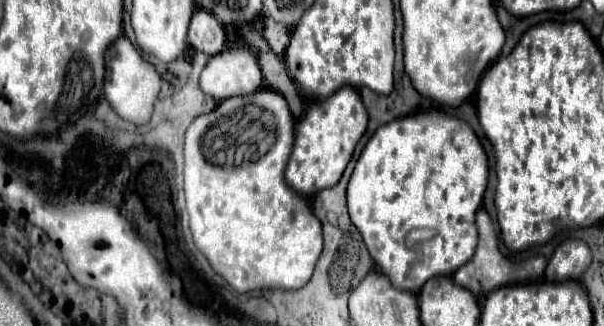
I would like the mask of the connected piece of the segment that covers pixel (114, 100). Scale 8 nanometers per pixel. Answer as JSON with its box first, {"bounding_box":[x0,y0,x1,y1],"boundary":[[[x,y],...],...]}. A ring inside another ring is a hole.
{"bounding_box":[103,35,161,127],"boundary":[[[123,35],[107,49],[105,63],[107,63],[107,75],[105,75],[103,97],[109,101],[109,105],[121,119],[125,119],[137,127],[147,125],[151,119],[151,113],[153,113],[155,99],[161,89],[161,77],[155,71],[155,67],[149,61],[145,61],[141,57],[141,53]]]}

